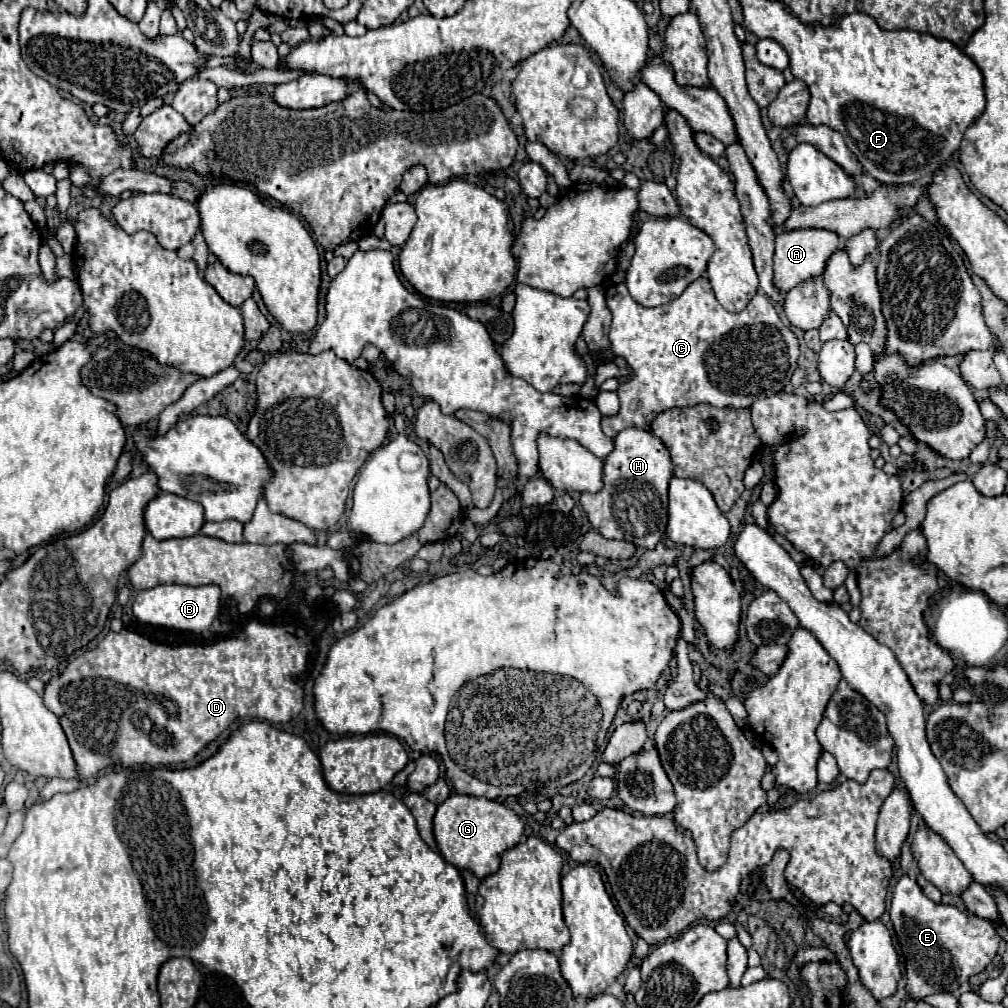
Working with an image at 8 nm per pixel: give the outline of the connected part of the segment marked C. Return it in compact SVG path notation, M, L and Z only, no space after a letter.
M702 276L694 280L678 298L656 308L638 306L630 298L624 284L612 284L606 290L606 304L612 312L612 352L614 356L624 356L634 372L632 378L616 390L620 398L620 412L614 418L602 420L602 432L610 438L630 426L650 430L652 418L670 408L686 408L700 402L708 402L718 408L748 408L756 398L782 392L796 370L796 360L800 354L798 338L780 322L774 304L764 294L756 294L742 312L732 314L718 304L708 278Z

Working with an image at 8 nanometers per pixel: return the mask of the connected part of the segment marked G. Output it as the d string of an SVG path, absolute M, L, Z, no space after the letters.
M450 794L434 814L434 838L442 856L458 870L472 870L478 878L486 878L498 870L502 852L518 844L522 832L524 824L510 808L486 798Z

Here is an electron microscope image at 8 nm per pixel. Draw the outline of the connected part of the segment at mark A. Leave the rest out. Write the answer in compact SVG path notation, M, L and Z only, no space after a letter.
M800 228L800 230L790 230L790 232L780 232L776 234L776 252L774 252L774 282L782 292L788 292L796 284L820 276L826 268L826 260L838 250L840 240L834 232L830 230L820 230L820 228Z

